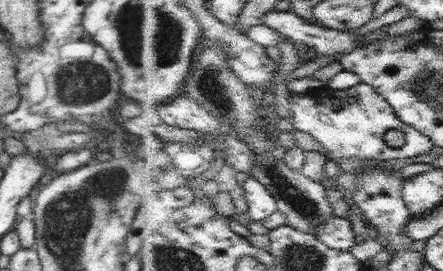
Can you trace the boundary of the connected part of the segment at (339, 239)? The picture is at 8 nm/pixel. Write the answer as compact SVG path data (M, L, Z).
M335 215L329 222L319 226L317 231L317 239L323 240L334 249L352 251L357 247L358 235L351 219Z

